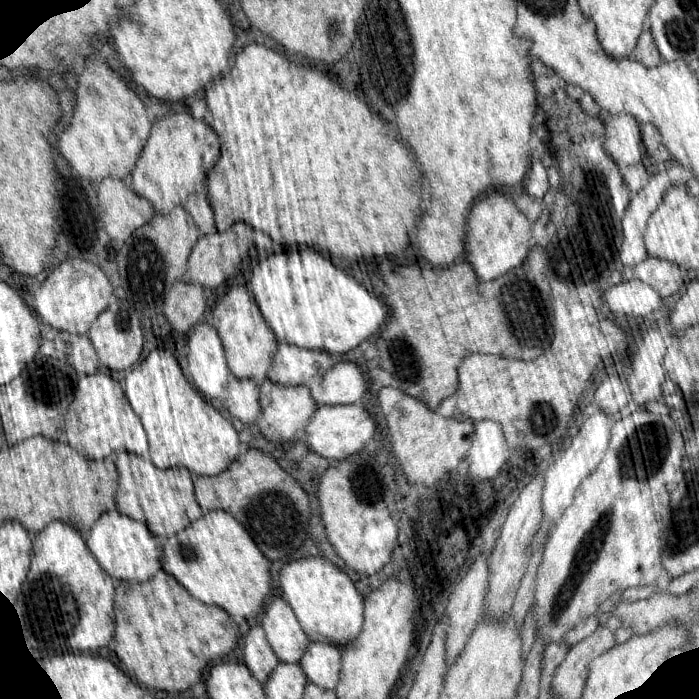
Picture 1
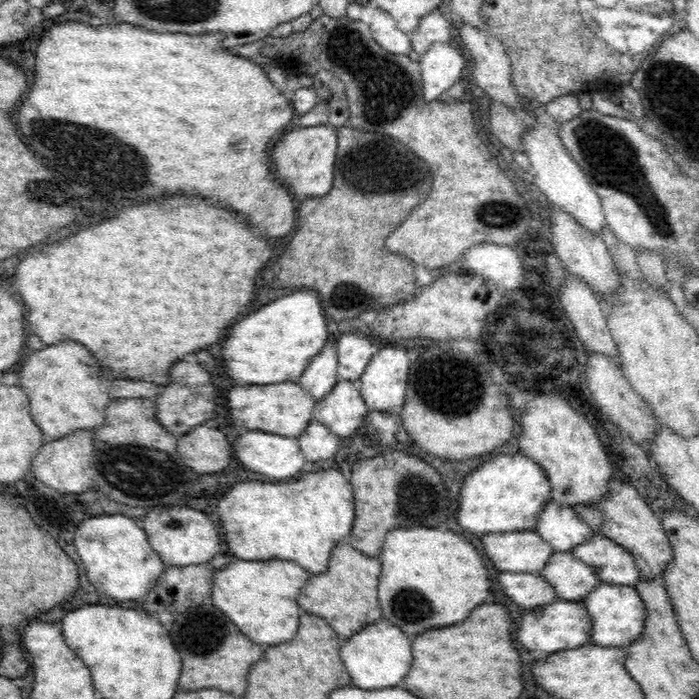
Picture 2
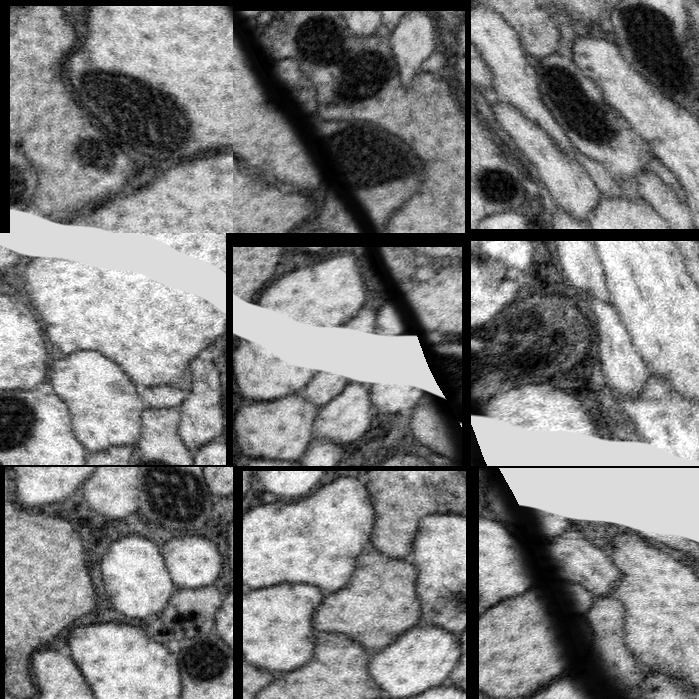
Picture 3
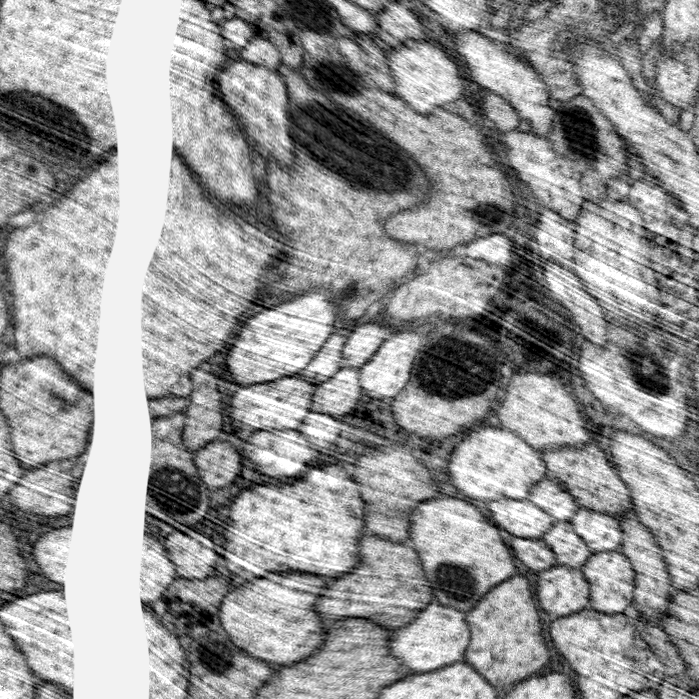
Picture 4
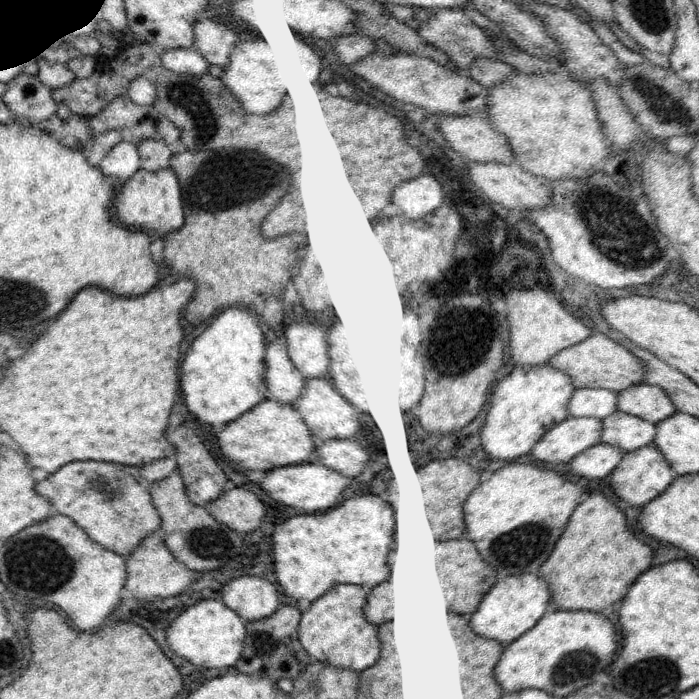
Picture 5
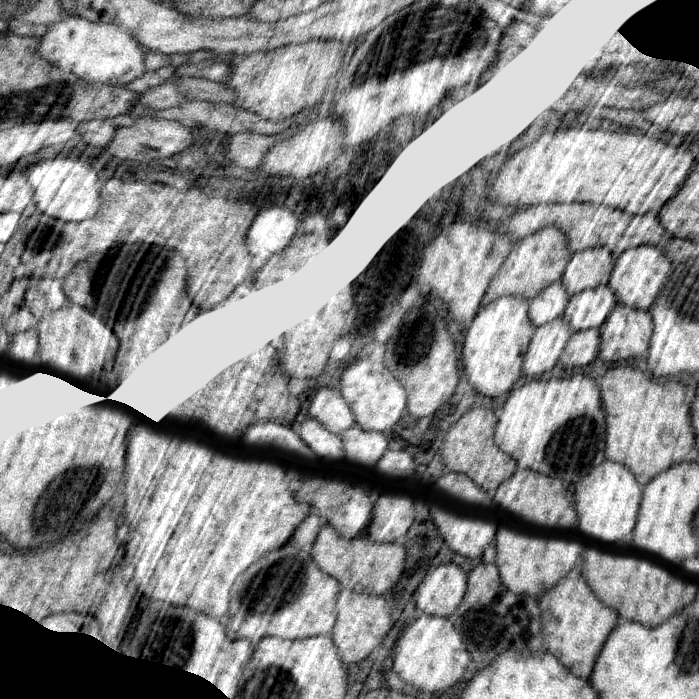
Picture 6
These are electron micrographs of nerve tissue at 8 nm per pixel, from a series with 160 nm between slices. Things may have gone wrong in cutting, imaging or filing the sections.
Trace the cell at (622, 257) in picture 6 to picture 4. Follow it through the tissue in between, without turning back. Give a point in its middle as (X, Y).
(610, 578)

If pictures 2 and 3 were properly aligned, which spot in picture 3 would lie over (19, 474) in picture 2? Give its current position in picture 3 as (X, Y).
(72, 493)

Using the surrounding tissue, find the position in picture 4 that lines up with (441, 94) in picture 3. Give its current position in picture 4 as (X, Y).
(476, 134)

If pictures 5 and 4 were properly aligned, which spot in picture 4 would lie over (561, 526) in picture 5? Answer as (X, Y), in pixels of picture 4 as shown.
(485, 586)

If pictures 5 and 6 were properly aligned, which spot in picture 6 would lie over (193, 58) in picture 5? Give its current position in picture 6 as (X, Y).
(18, 207)

